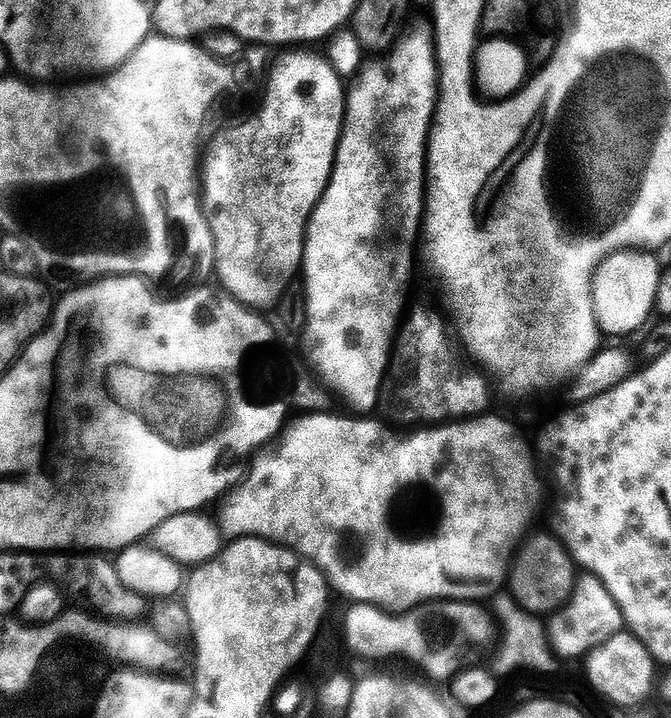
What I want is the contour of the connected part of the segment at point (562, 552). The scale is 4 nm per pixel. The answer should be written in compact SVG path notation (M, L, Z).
M555 535L552 536L536 536L532 541L529 539L515 553L514 563L510 568L510 573L512 572L510 592L511 595L515 596L516 603L525 612L533 614L555 613L567 604L568 599L572 596L572 589L576 587L577 565L568 555L568 550L563 543Z

